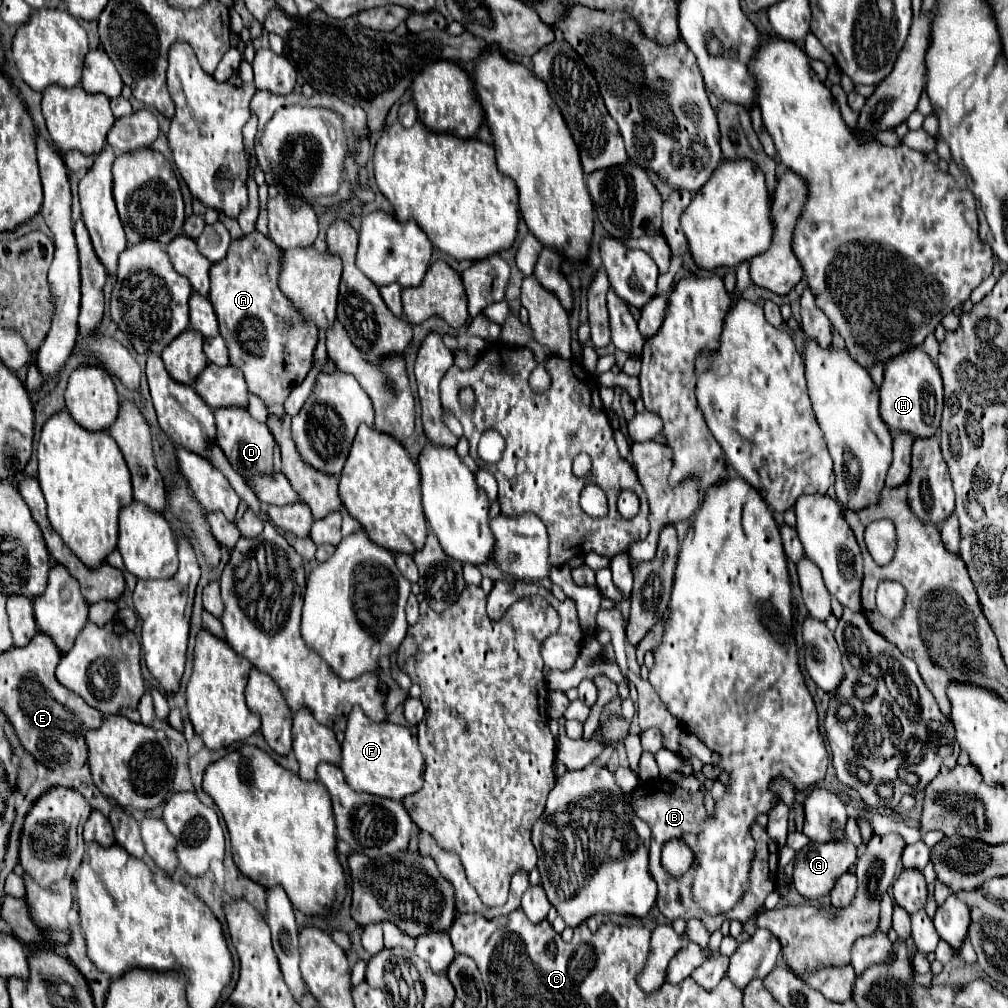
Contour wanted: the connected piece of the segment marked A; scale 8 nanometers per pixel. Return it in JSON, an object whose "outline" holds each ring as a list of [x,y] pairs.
{"outline":[[[251,232],[243,238],[237,238],[231,242],[227,256],[221,262],[215,262],[211,266],[211,294],[209,300],[215,308],[217,322],[219,322],[219,334],[223,336],[227,350],[229,350],[229,362],[231,366],[239,368],[245,376],[245,382],[249,386],[249,392],[257,394],[267,406],[269,404],[283,404],[285,398],[291,394],[295,386],[299,386],[313,364],[313,350],[317,346],[317,330],[309,326],[299,314],[289,306],[289,300],[279,290],[279,260],[283,250],[275,246],[267,236],[259,232]]]}

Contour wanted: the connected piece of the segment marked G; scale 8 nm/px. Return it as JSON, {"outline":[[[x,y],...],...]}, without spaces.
{"outline":[[[823,842],[823,844],[807,844],[799,854],[793,870],[793,886],[805,898],[821,898],[833,890],[837,878],[845,874],[857,862],[857,848],[851,842]]]}

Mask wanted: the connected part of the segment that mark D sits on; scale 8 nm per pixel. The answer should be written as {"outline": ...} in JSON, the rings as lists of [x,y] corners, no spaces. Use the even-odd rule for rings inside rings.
{"outline":[[[217,408],[215,410],[215,422],[217,422],[217,444],[221,446],[223,454],[231,462],[231,466],[237,470],[239,476],[253,478],[273,472],[273,450],[275,440],[265,422],[257,422],[247,408]]]}

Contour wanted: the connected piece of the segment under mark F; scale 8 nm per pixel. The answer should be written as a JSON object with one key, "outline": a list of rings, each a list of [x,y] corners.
{"outline":[[[355,706],[347,720],[339,768],[343,770],[345,780],[355,790],[369,792],[381,798],[403,800],[405,796],[421,790],[425,762],[409,728],[393,722],[375,722],[359,706]]]}

